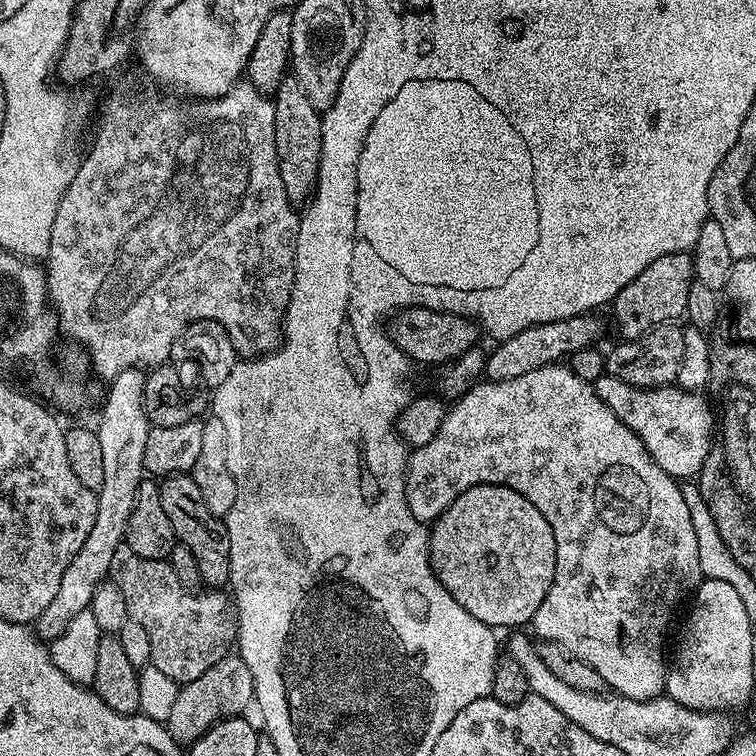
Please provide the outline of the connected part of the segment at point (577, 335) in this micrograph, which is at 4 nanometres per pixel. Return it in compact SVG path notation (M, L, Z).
M585 314L566 318L558 322L550 322L542 326L534 326L530 330L522 330L522 334L514 334L514 338L499 341L496 349L487 353L484 361L484 376L488 380L513 380L530 370L538 370L547 364L555 364L565 358L571 358L583 348L599 345L604 336L604 324L599 315Z

